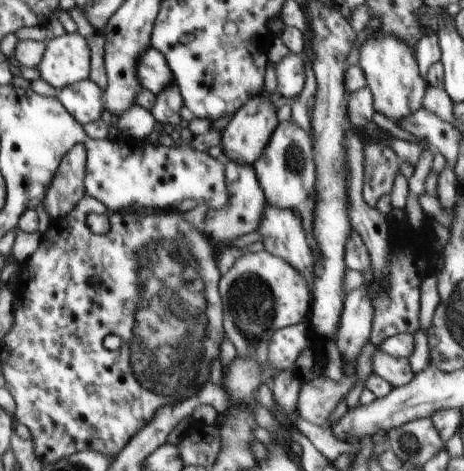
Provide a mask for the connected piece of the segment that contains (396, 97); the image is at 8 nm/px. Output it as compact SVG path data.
M388 33L385 36L371 36L360 45L359 63L365 73L368 88L372 91L375 111L391 117L395 123L401 123L403 118L422 107L428 86L419 74L415 53L408 44Z

